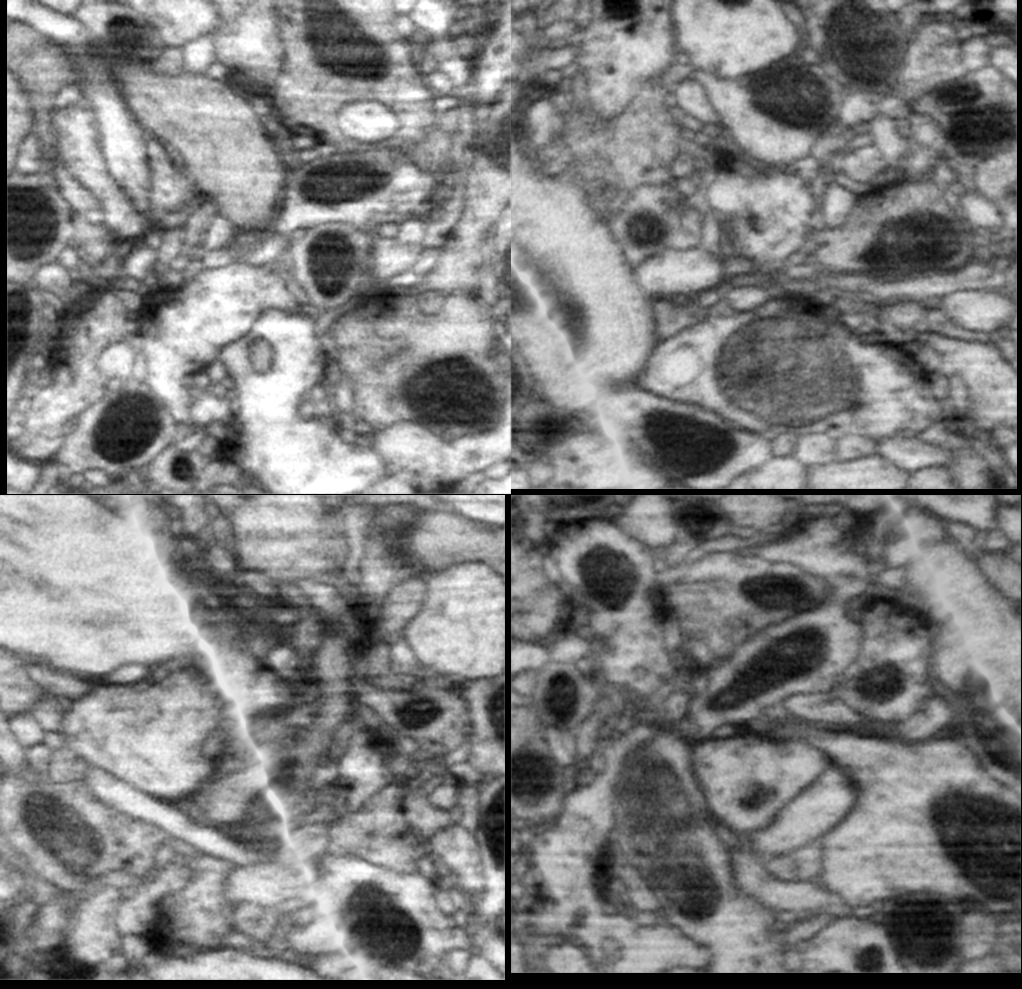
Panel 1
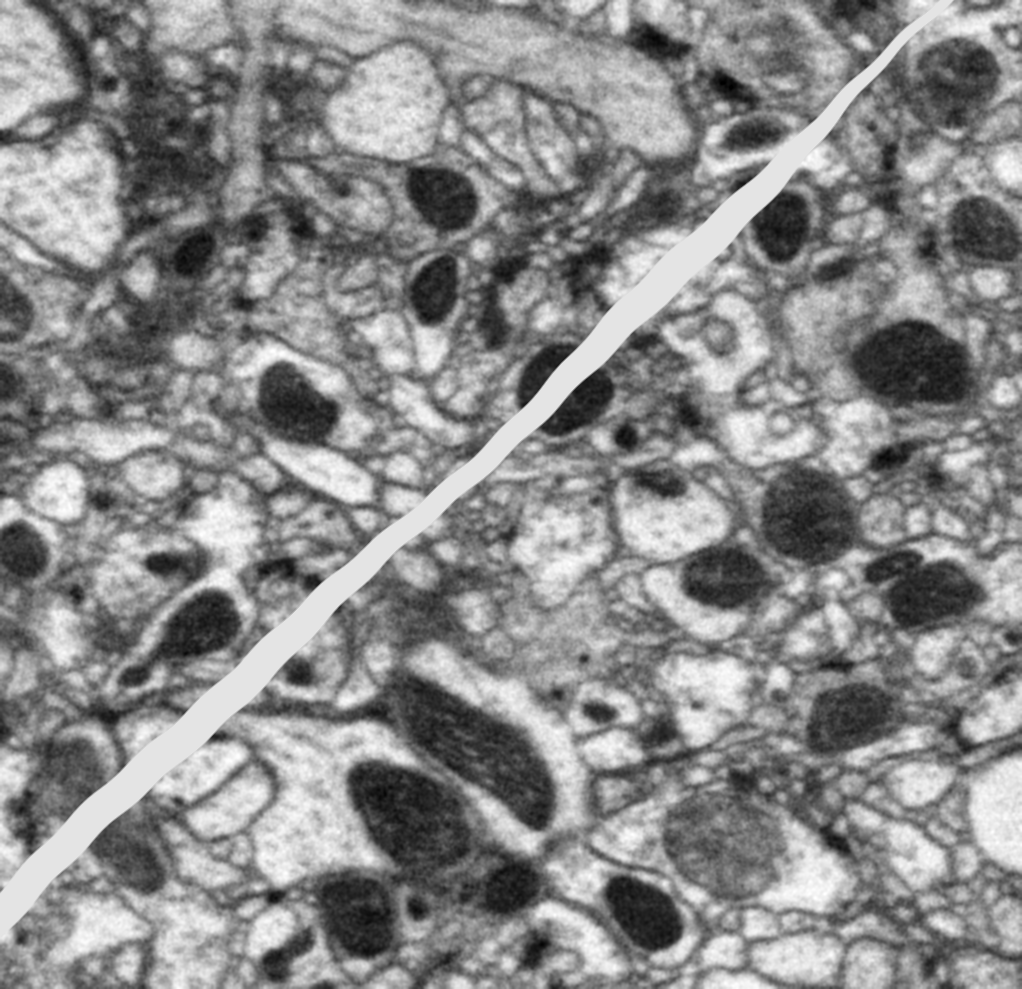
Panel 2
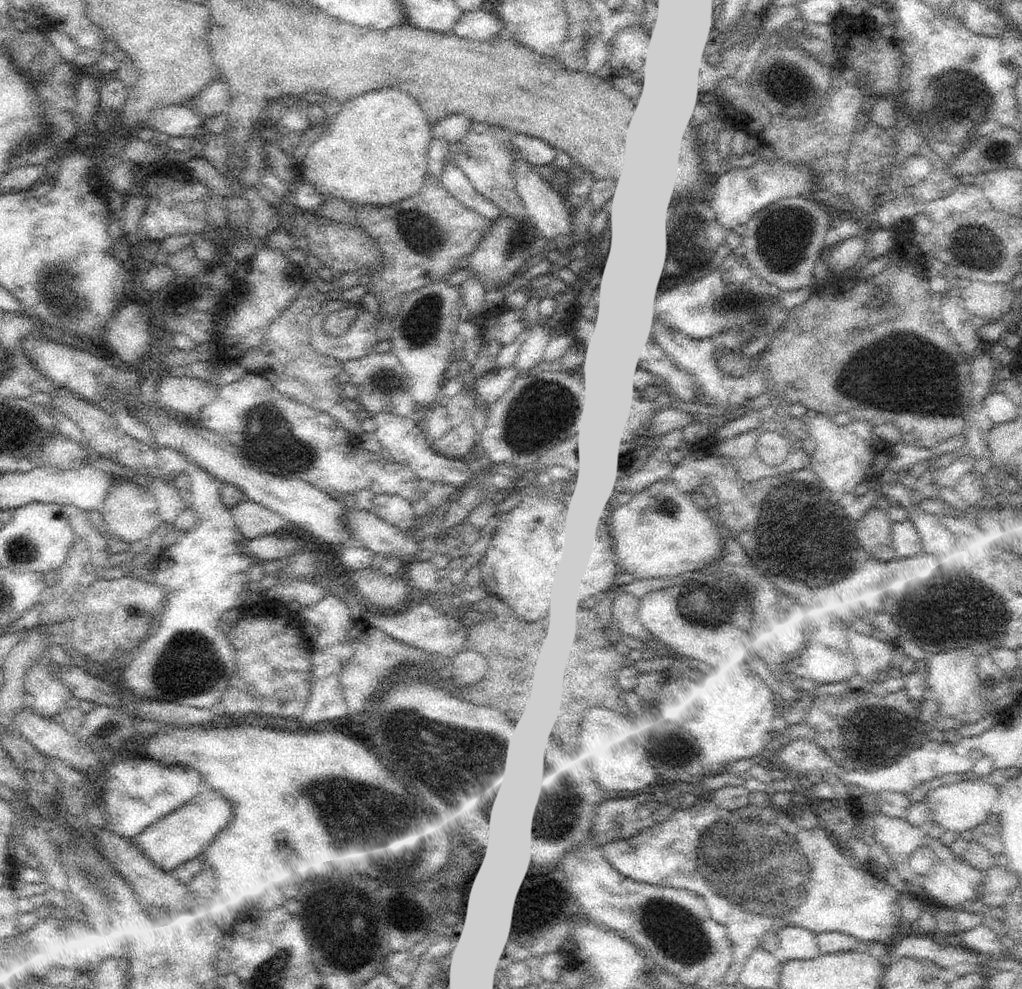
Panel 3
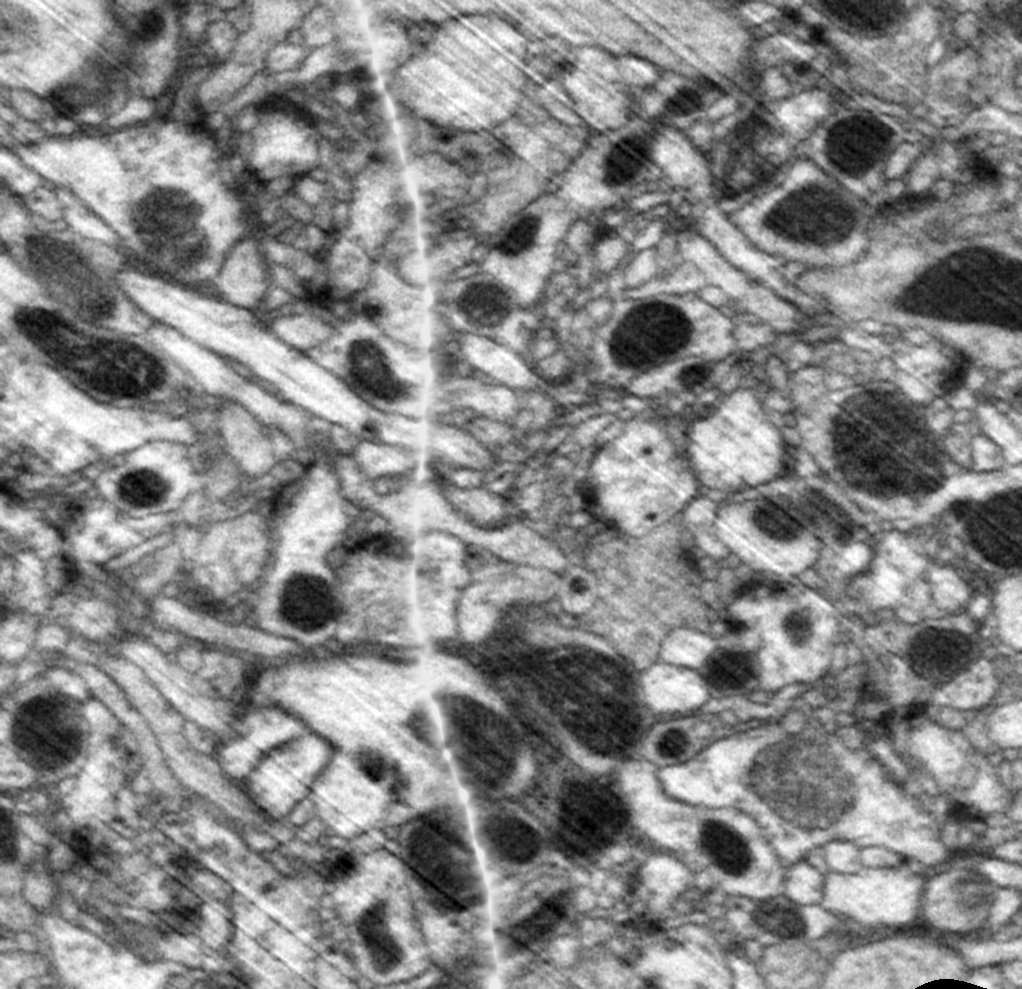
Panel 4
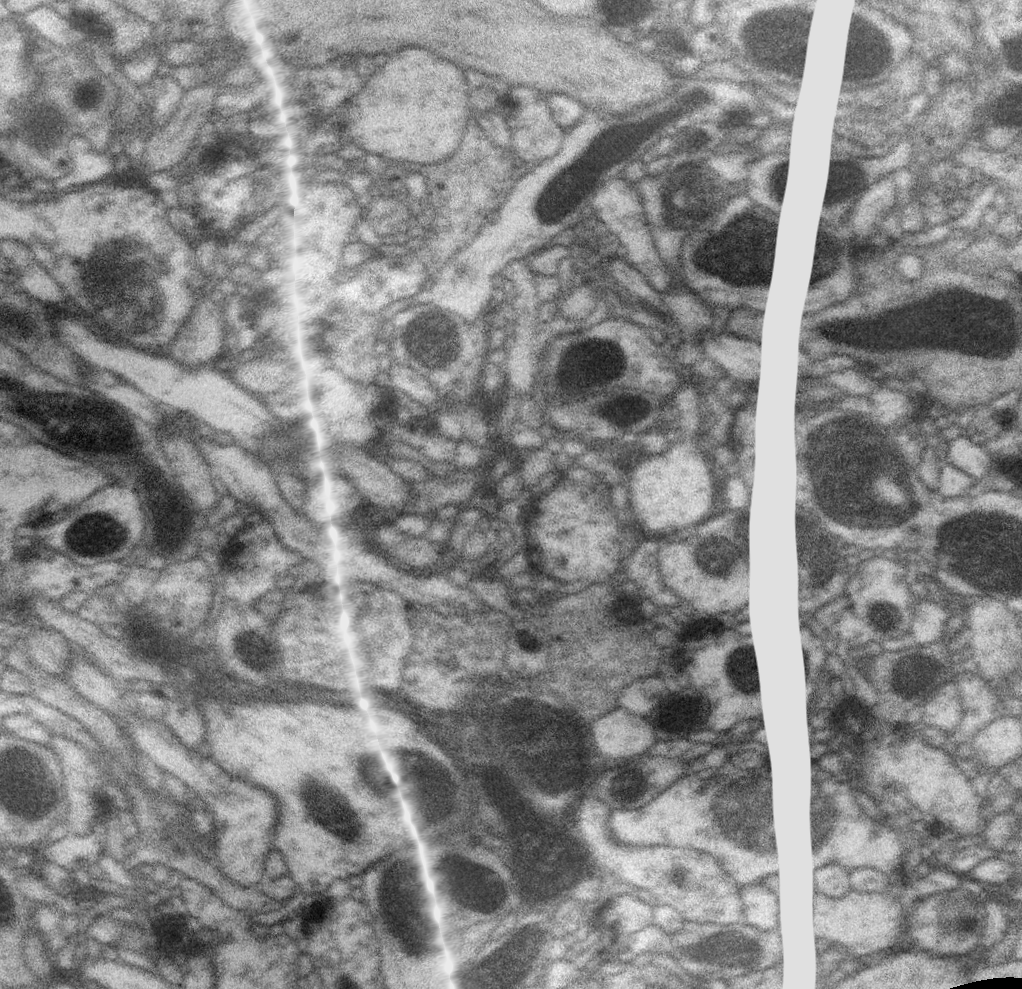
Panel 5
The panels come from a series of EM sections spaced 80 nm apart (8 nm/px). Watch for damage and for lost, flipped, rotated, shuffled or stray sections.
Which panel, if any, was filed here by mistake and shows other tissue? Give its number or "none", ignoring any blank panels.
none

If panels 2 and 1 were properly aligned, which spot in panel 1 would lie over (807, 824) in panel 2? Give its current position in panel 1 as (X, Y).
(875, 348)

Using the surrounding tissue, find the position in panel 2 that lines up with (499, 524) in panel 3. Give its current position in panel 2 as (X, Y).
(524, 500)

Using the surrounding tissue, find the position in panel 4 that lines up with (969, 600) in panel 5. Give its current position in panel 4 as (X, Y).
(998, 578)

